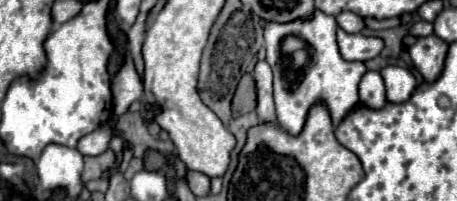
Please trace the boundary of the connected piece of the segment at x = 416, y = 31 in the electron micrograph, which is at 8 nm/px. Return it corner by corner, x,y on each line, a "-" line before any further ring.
416,20
410,30
408,30
412,36
430,36
432,34
432,24
430,22
424,22
424,20

